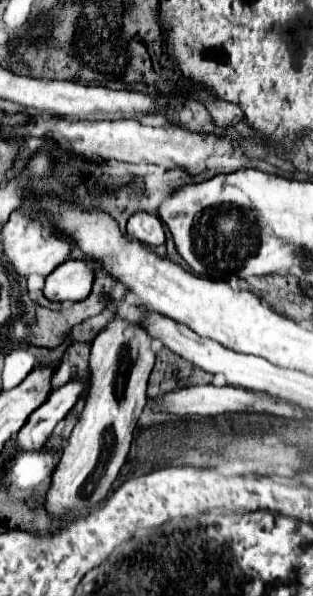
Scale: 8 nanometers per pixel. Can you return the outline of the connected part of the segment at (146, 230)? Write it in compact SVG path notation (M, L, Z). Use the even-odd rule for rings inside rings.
M135 212L127 222L127 234L147 246L159 246L165 242L163 224L155 214Z

